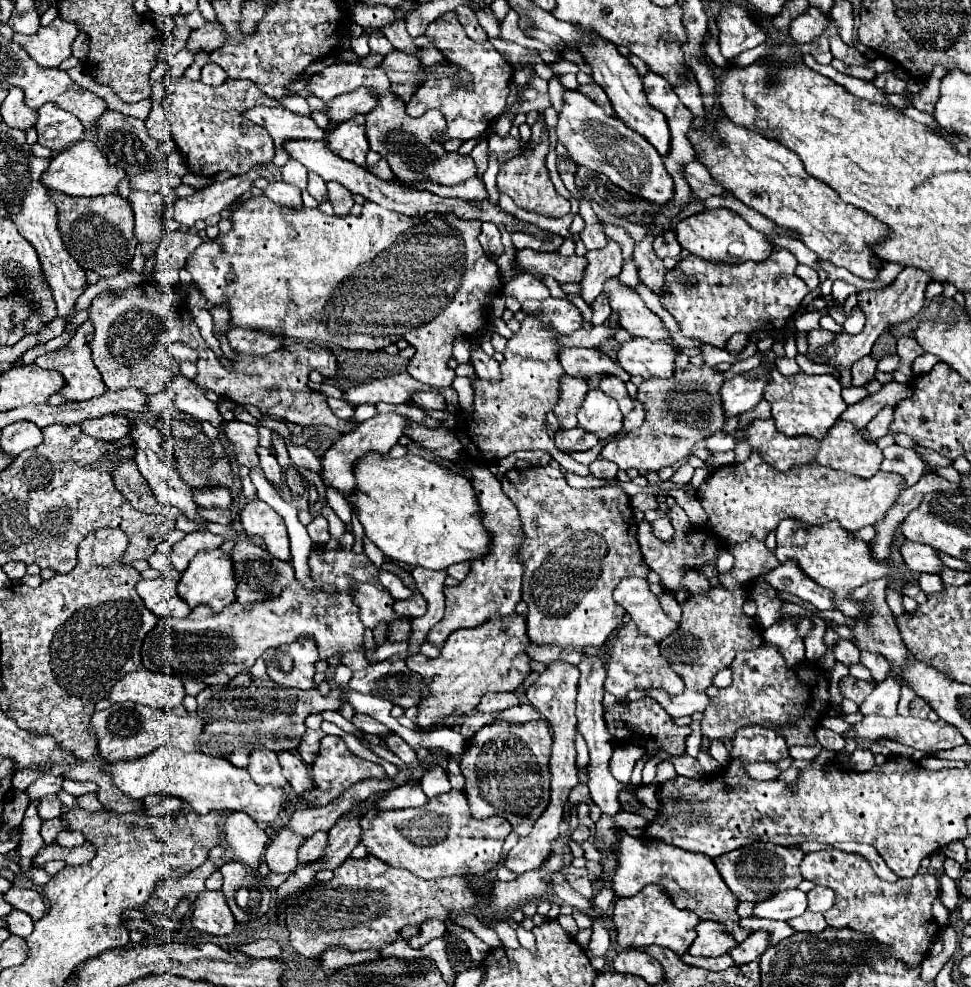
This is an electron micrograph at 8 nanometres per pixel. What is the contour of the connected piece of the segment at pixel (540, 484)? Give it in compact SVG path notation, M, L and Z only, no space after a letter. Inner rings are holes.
M553 467L511 469L501 479L501 485L521 517L523 543L517 557L525 567L521 593L527 603L529 639L557 647L571 645L579 651L587 645L603 645L625 615L625 609L613 599L613 589L623 577L647 577L651 571L635 537L637 523L629 505L629 495L613 485L601 489L573 489L567 485L565 475Z

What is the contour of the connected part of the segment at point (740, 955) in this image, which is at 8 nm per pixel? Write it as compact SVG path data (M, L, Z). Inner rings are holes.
M755 931L743 943L739 943L737 947L731 947L727 955L735 961L735 965L745 965L759 959L761 953L767 949L767 943L769 943L769 935L765 931Z

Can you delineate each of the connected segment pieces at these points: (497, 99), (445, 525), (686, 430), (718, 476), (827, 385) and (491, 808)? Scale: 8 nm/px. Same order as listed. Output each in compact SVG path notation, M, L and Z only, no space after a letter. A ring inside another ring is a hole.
M453 11L437 17L433 23L429 23L427 35L437 41L437 49L441 49L447 55L451 65L463 67L473 75L473 85L465 89L453 81L425 81L413 93L411 101L407 103L407 113L411 117L419 117L429 109L439 109L447 119L447 131L445 131L445 137L441 137L441 139L443 141L447 141L447 139L469 141L469 139L481 135L487 129L487 125L491 125L498 115L505 111L506 99L509 97L507 87L513 77L513 65L509 65L507 59L503 59L503 55L499 55L491 43L483 45L483 43L471 41L465 35L465 31Z
M377 451L365 453L355 465L355 489L349 501L357 513L365 535L383 551L385 557L401 561L407 565L421 565L425 569L447 569L453 563L479 559L489 551L489 541L485 527L481 525L481 511L471 487L471 481L463 475L457 475L433 461L427 461L419 455L407 453L401 459L381 455Z
M703 363L701 367L675 369L669 379L645 379L637 389L637 399L645 405L643 425L627 433L625 439L611 439L601 449L599 457L617 463L621 471L633 467L641 475L647 471L659 471L661 467L671 467L677 461L685 461L685 457L693 451L693 445L697 445L705 437L705 429L707 437L723 433L723 427L727 423L727 415L723 411L721 401L723 377L723 371Z
M751 453L745 463L731 463L711 473L699 487L699 499L709 515L707 523L715 535L723 543L735 545L751 535L765 539L781 519L791 515L809 525L839 521L845 531L855 533L865 525L883 521L887 511L897 503L903 485L905 479L901 475L883 471L871 479L853 477L821 465L805 465L781 473L765 463L757 453Z
M773 371L763 397L771 405L771 415L775 419L777 431L781 431L787 437L809 435L821 439L825 437L827 429L833 427L833 423L837 423L839 415L847 409L847 403L841 397L841 385L833 375L797 373L793 377L783 377L779 371Z
M497 721L481 727L469 739L461 755L461 773L465 777L463 791L471 815L485 819L485 815L495 815L495 809L523 809L523 813L505 813L505 817L519 837L529 835L537 817L549 805L549 753L551 729L547 721Z

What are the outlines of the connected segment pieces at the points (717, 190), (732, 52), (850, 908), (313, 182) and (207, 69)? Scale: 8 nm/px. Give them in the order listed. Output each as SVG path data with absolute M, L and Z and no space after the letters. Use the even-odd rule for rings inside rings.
M691 161L683 165L683 177L689 183L691 191L697 197L711 197L711 195L721 195L723 187L711 177L709 169L705 169L705 165L701 165L699 161Z
M727 5L717 15L719 47L727 61L733 61L741 51L757 47L765 41L765 31L751 19L751 11L743 5Z
M837 849L807 853L805 861L801 861L801 873L805 879L835 891L835 907L825 913L829 927L853 927L857 931L871 933L871 937L879 943L891 945L893 957L905 961L909 967L919 965L925 959L929 941L933 941L939 931L931 913L931 905L939 895L937 875L927 873L887 883L875 875L863 855Z
M309 173L307 191L309 191L309 195L315 197L319 203L321 203L321 201L327 201L327 187L325 187L325 181L321 181L321 177L317 177L315 173Z
M207 63L203 69L201 69L201 81L207 83L207 85L221 85L227 81L227 73L215 65L215 63Z

